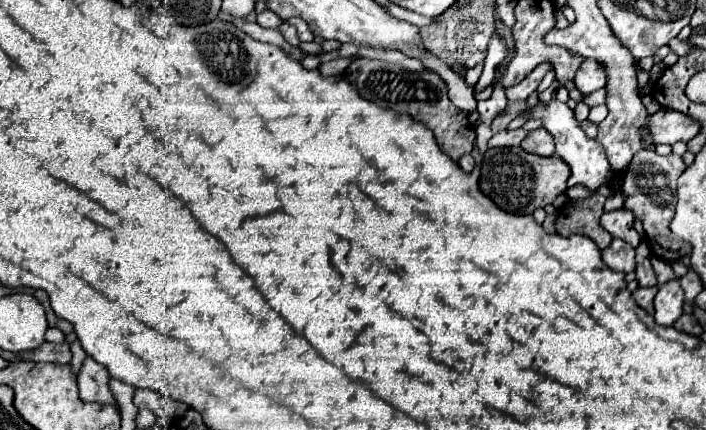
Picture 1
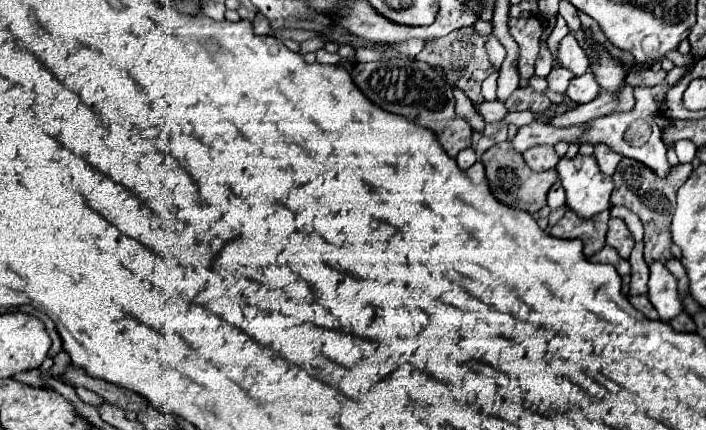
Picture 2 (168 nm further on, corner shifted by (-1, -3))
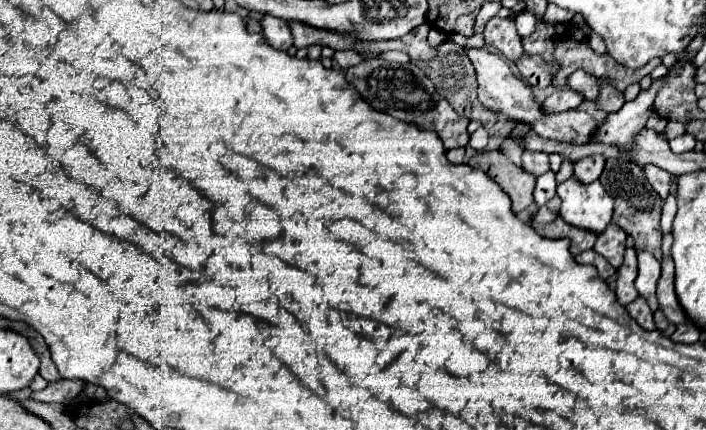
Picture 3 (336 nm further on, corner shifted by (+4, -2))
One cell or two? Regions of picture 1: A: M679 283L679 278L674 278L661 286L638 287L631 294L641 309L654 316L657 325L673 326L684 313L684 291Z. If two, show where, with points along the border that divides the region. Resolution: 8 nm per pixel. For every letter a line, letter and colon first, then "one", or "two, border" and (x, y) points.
A: two, border (658, 286), (653, 297), (654, 315)

